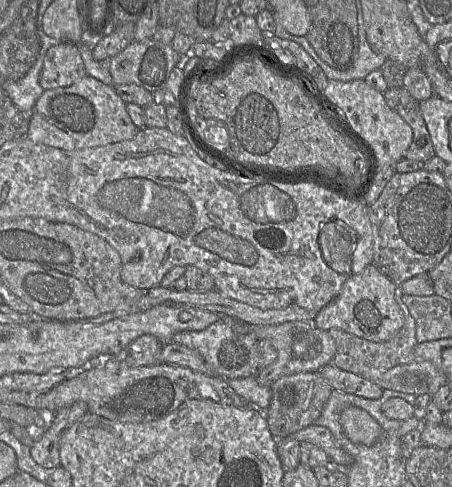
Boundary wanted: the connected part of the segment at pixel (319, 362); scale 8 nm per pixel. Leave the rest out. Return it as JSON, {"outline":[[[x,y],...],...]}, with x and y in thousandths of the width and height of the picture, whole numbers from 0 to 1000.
{"outline":[[[639,659],[613,667],[549,667],[529,661],[529,667],[571,698],[597,698],[613,721],[613,737],[566,768],[566,780],[577,791],[600,793],[628,770],[706,762],[732,743],[743,725],[743,706],[728,682],[704,674],[692,659]]]}

